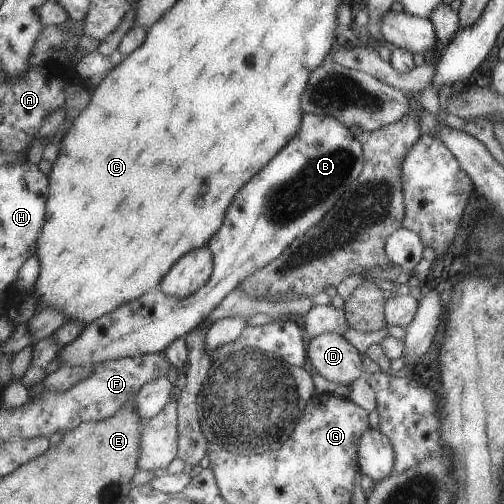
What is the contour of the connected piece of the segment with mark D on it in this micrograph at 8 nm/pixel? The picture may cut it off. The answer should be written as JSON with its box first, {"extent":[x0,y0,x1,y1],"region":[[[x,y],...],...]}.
{"extent":[308,332,366,384],"region":[[[326,332],[309,341],[308,358],[314,372],[339,384],[366,377],[363,353],[342,334]]]}

